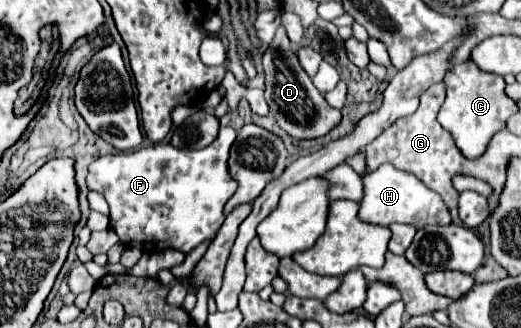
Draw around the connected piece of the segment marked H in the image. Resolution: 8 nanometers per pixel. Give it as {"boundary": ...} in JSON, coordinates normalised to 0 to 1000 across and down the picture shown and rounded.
{"boundary":[[[735,500],[720,524],[697,537],[697,561],[701,561],[701,598],[689,616],[693,622],[689,665],[697,677],[727,689],[747,689],[754,677],[766,677],[766,683],[789,683],[797,695],[820,683],[843,683],[843,689],[866,683],[866,652],[846,598],[827,573],[820,573],[812,555],[804,555],[804,543],[797,543],[785,524],[770,524],[750,500]]]}

